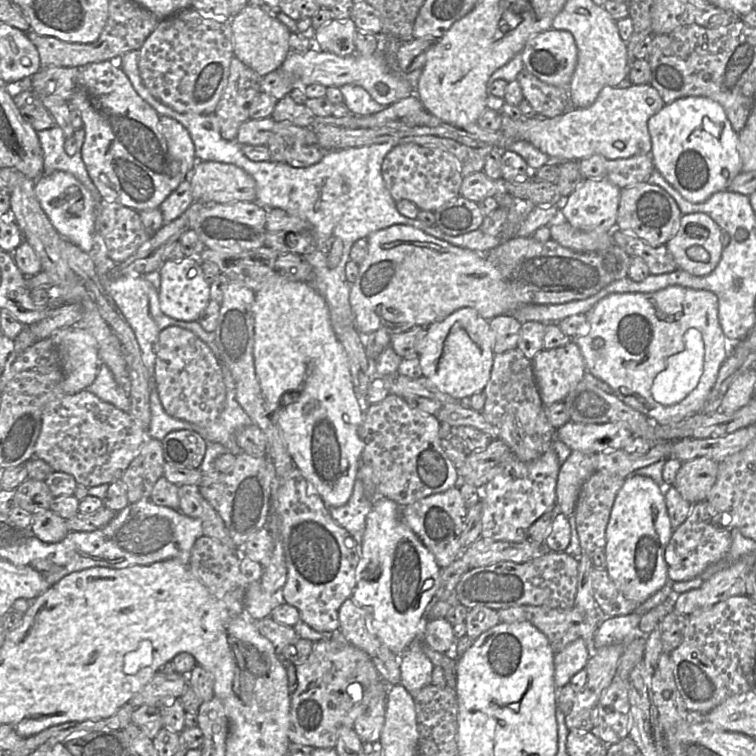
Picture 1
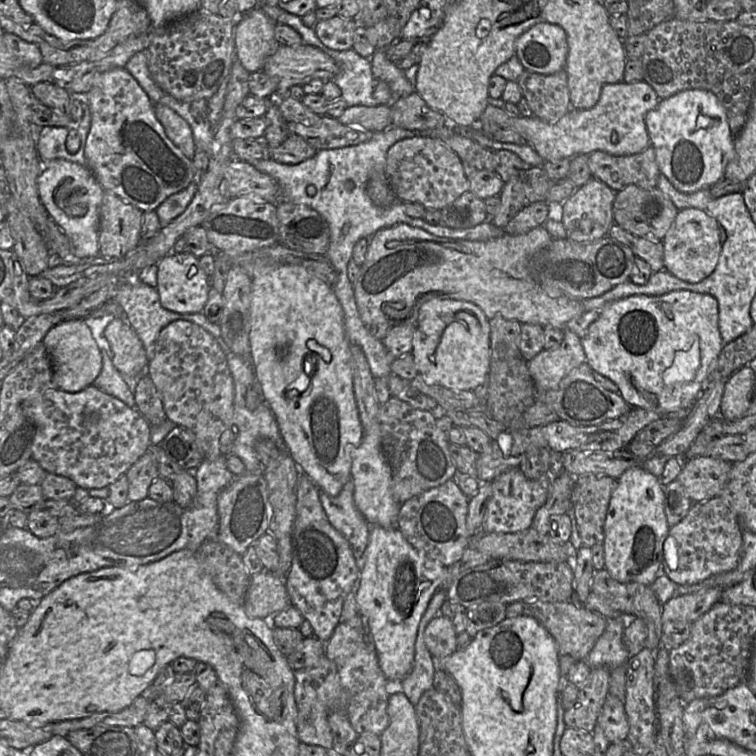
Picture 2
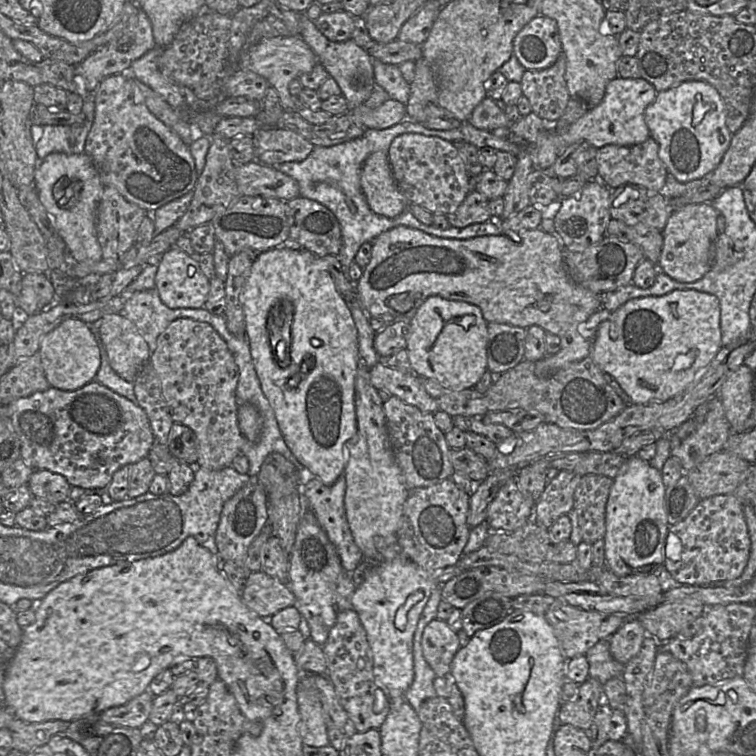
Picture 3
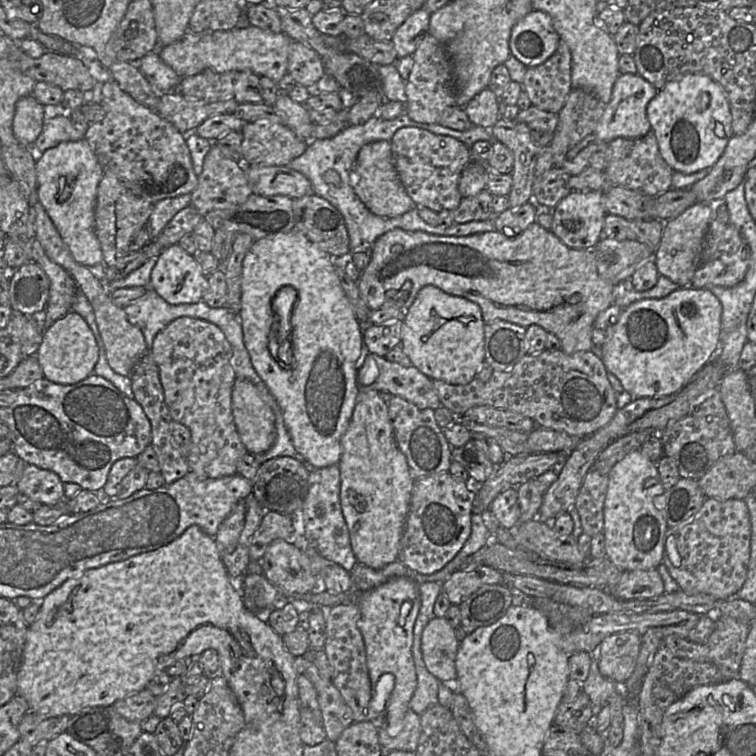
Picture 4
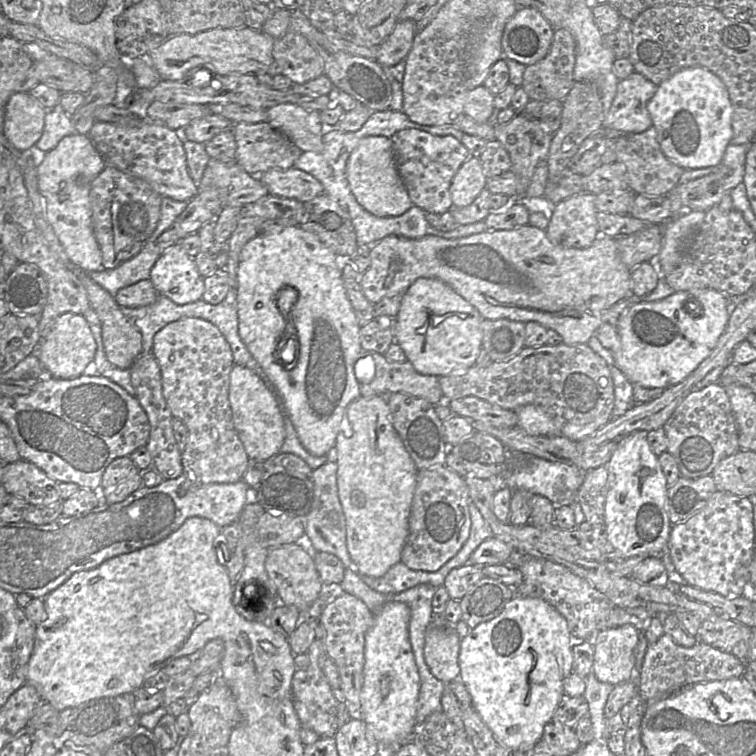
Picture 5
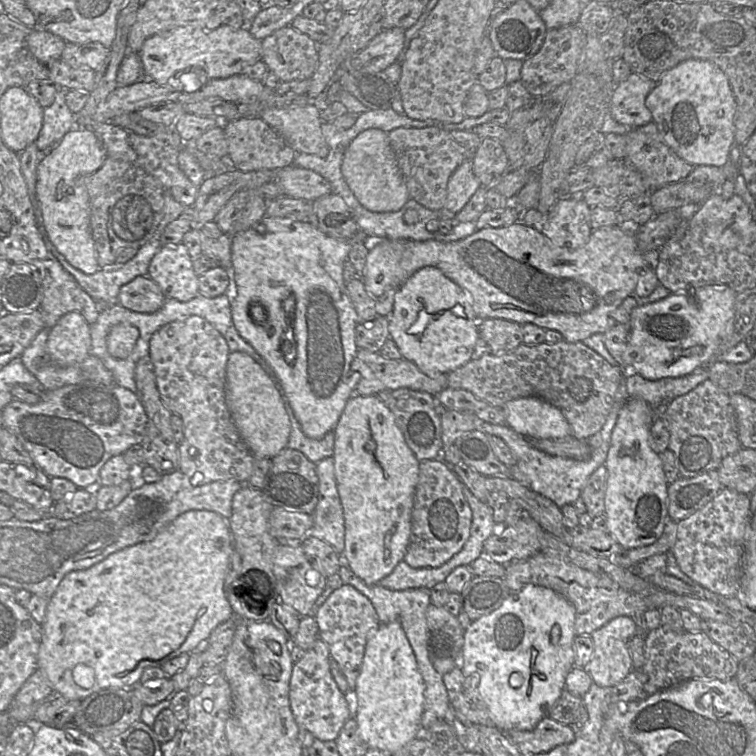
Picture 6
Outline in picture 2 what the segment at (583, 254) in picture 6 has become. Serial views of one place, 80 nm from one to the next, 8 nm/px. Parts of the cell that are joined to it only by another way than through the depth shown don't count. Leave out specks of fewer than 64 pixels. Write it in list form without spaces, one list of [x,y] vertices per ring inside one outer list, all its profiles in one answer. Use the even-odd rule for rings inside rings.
[[[396,224],[382,229],[369,239],[360,275],[353,284],[354,297],[362,322],[370,327],[373,324],[415,325],[420,307],[433,298],[462,300],[477,305],[488,320],[500,316],[516,320],[520,324],[535,324],[543,328],[552,327],[563,331],[562,344],[552,350],[542,350],[530,360],[528,369],[537,391],[546,392],[558,387],[561,380],[586,362],[581,338],[567,329],[567,324],[581,316],[585,310],[583,301],[565,296],[552,298],[540,287],[534,271],[534,257],[552,242],[553,238],[545,227],[538,226],[525,234],[502,236],[486,241],[451,240],[434,236],[421,228],[407,224]]]

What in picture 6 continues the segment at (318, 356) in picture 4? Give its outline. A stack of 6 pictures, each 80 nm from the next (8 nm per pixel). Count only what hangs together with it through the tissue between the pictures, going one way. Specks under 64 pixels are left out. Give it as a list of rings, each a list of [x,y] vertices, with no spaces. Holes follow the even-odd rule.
[[[264,217],[255,227],[231,237],[232,268],[237,286],[236,297],[231,300],[234,326],[272,369],[275,381],[283,389],[302,432],[312,439],[321,439],[334,430],[360,380],[360,374],[351,370],[358,350],[355,344],[357,315],[343,278],[344,264],[356,243],[364,243],[368,250],[371,249],[371,239],[363,231],[359,230],[351,239],[336,239],[309,222],[280,217]],[[254,304],[263,306],[265,322],[259,323],[252,318],[251,307]],[[289,338],[295,343],[296,355],[292,363],[285,360],[282,351],[284,341],[289,342]]]

